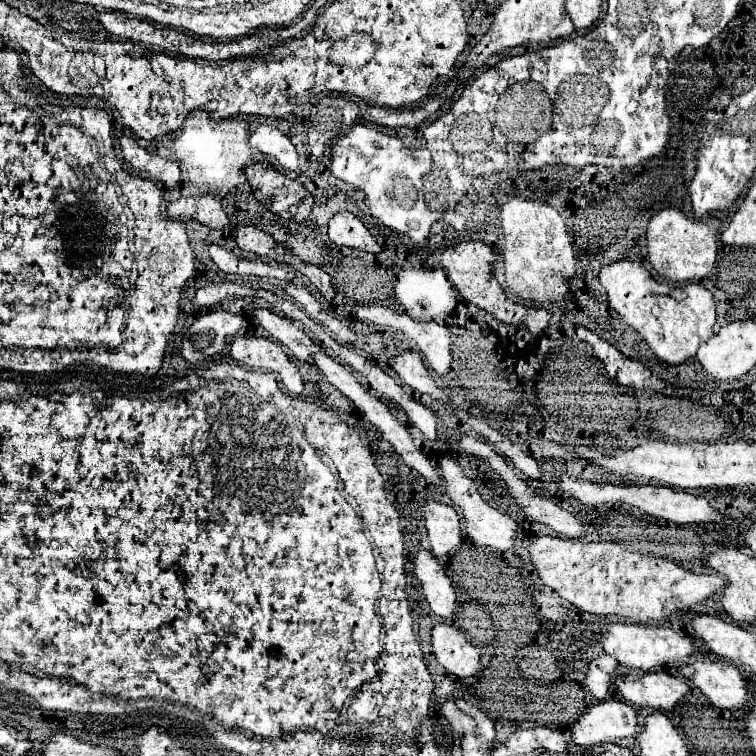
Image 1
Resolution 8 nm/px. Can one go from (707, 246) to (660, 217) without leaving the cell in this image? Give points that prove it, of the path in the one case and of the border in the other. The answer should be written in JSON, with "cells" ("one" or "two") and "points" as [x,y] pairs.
{"cells":"one","points":[[683,237],[678,222]]}

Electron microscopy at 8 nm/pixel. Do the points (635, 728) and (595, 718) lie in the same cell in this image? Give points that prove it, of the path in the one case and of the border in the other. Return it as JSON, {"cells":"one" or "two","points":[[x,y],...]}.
{"cells":"one","points":[[614,729]]}

